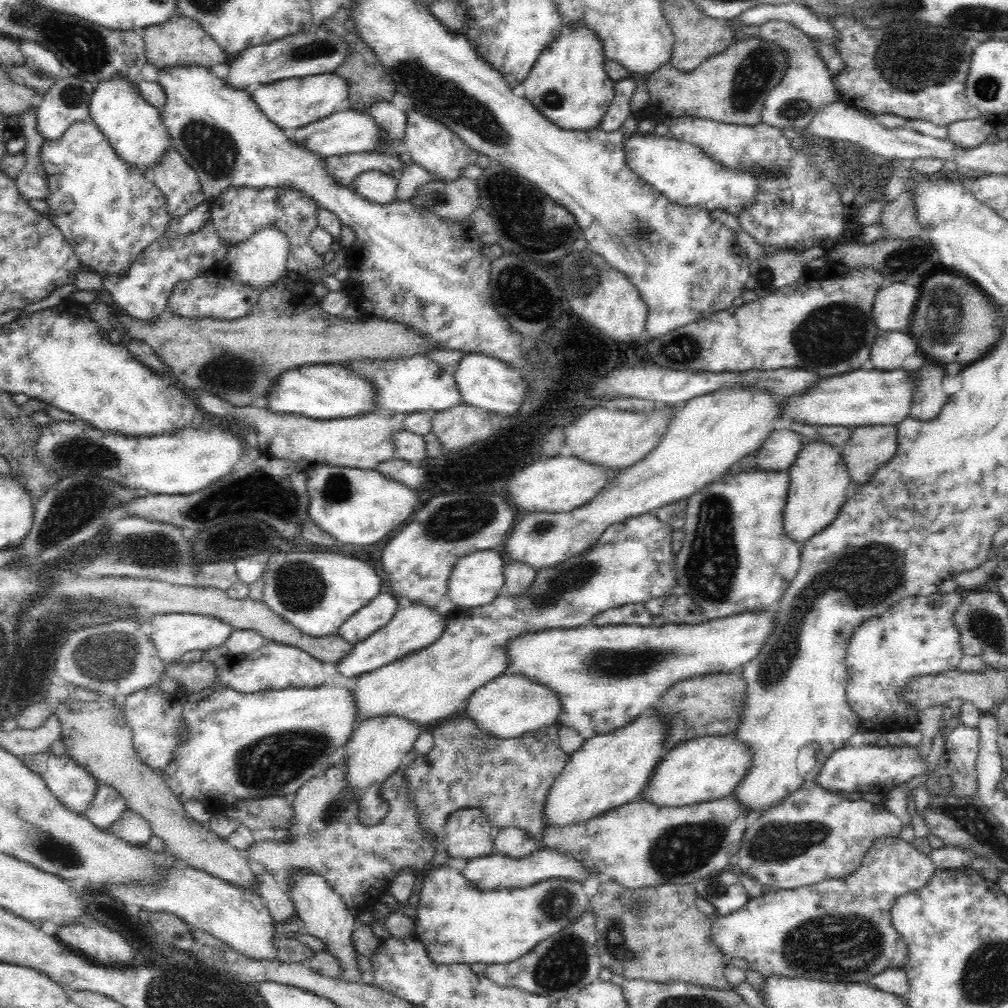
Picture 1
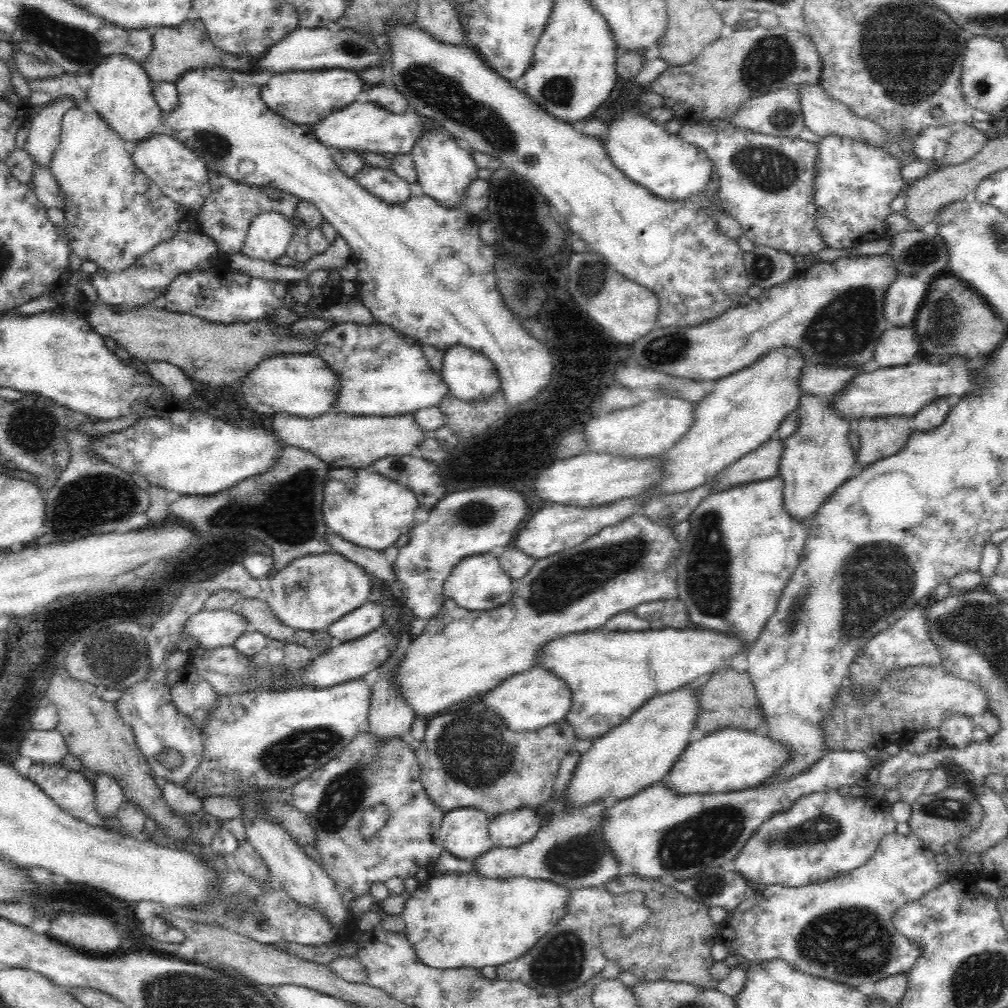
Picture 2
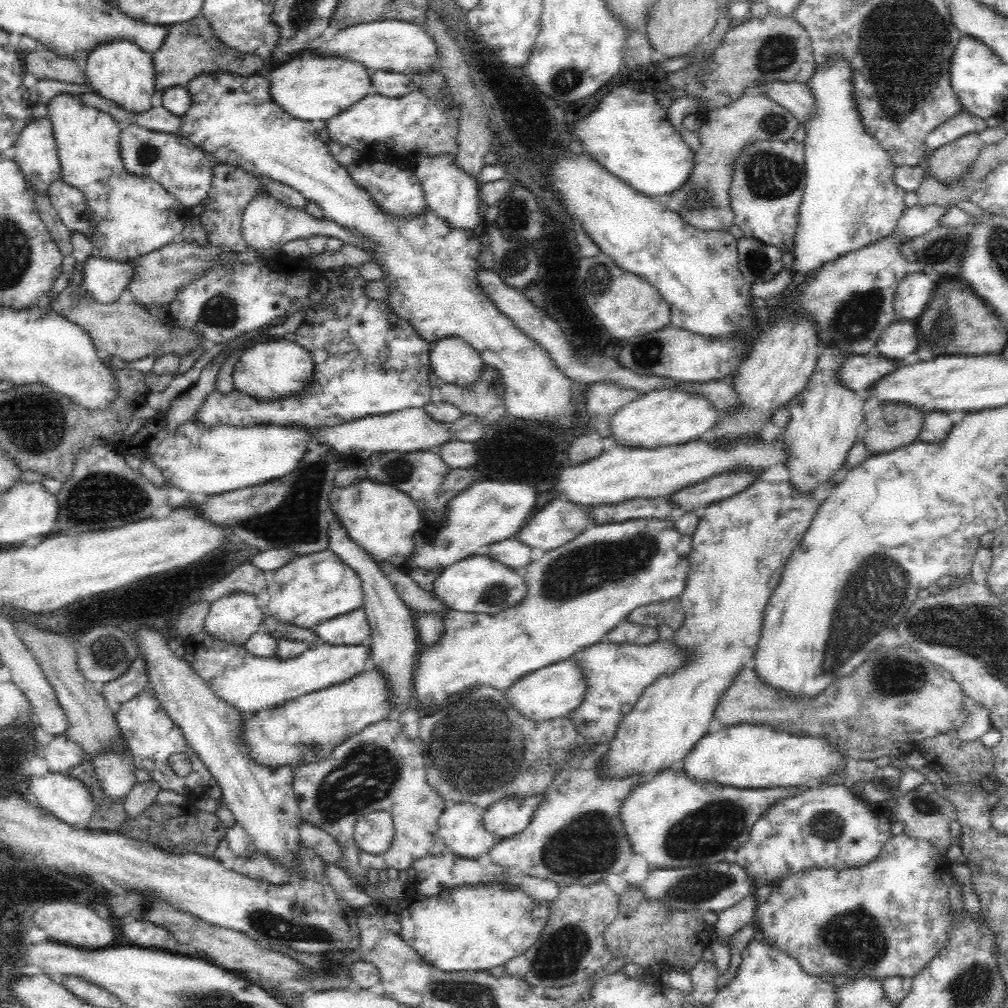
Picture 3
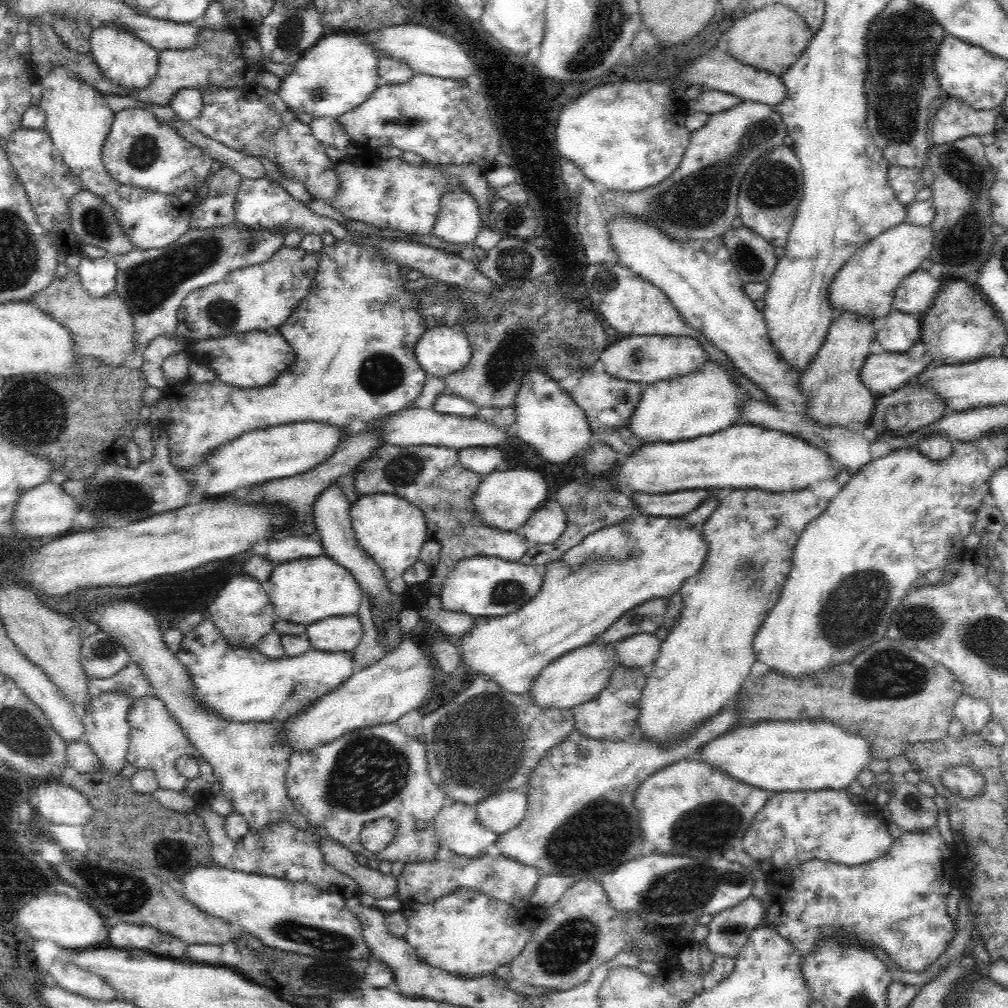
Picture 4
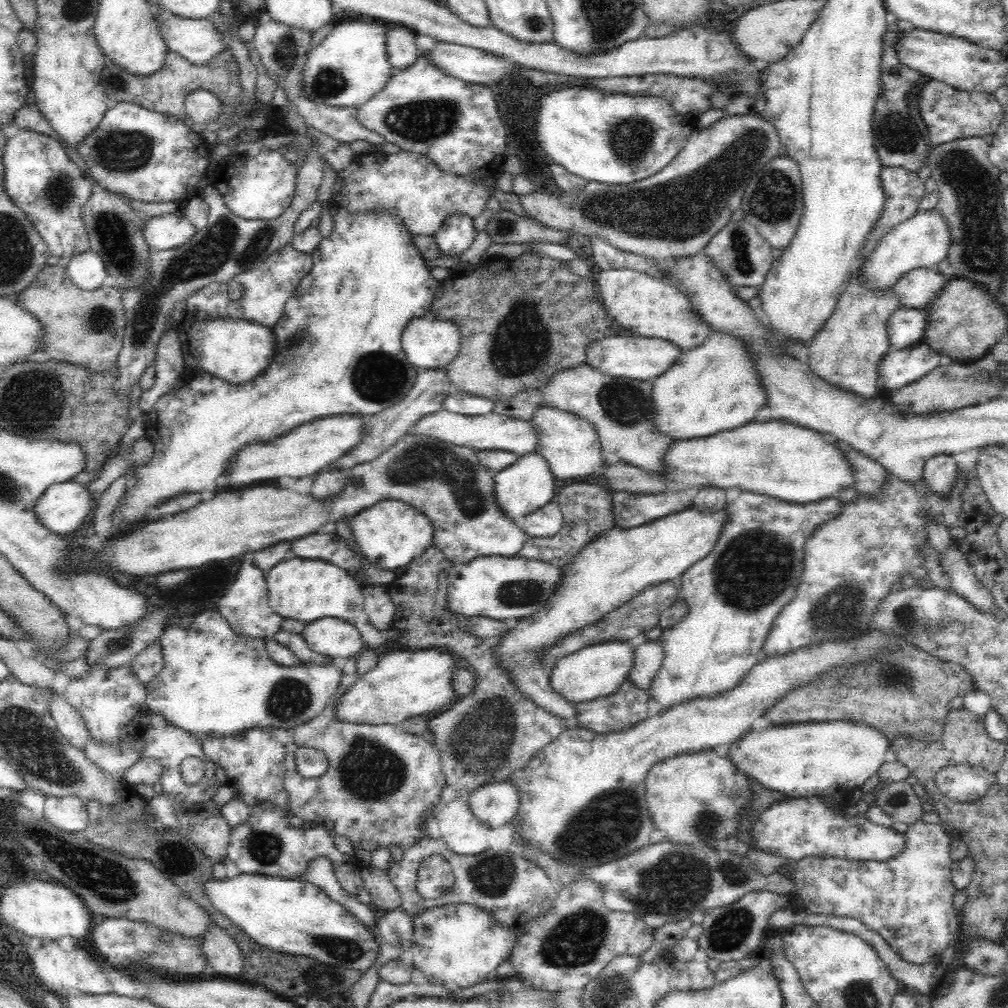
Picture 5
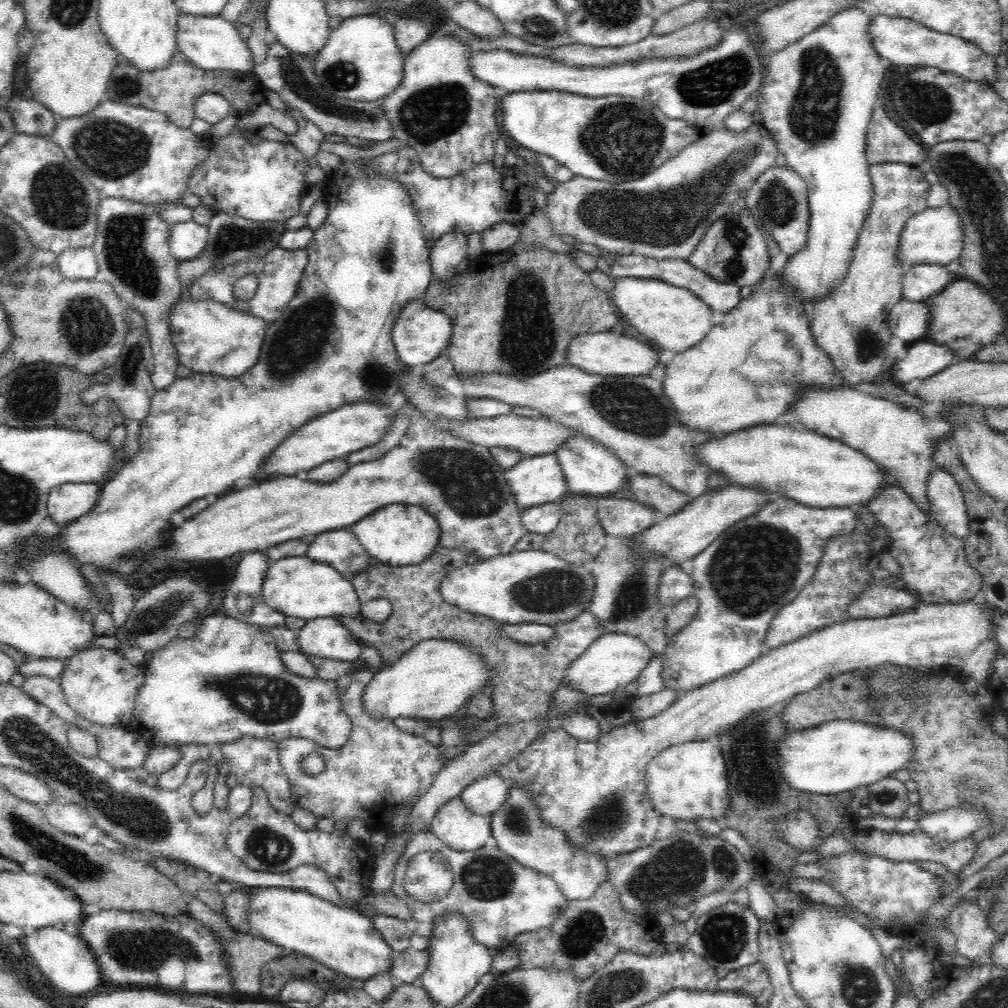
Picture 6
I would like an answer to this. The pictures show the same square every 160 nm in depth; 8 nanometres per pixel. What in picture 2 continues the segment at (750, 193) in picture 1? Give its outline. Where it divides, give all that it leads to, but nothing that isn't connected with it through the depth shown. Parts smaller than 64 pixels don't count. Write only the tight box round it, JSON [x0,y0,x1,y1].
[602,107,714,201]

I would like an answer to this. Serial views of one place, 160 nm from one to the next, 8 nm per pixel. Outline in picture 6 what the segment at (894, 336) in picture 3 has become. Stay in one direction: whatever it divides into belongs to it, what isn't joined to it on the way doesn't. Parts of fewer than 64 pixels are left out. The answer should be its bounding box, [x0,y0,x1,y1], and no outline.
[888,299,929,344]

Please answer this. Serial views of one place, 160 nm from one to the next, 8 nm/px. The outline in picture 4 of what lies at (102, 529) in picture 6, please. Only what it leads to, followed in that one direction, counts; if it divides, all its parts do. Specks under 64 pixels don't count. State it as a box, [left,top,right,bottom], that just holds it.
[160,241,427,470]

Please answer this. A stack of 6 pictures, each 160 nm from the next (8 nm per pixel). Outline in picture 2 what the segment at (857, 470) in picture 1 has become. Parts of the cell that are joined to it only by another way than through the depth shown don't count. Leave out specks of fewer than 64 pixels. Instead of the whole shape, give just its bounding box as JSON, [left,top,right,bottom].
[855,417,911,469]

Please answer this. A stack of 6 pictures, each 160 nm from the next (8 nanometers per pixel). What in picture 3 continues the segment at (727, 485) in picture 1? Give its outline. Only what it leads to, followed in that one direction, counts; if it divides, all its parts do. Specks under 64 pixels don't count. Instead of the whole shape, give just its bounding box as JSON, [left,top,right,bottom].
[600,480,819,785]

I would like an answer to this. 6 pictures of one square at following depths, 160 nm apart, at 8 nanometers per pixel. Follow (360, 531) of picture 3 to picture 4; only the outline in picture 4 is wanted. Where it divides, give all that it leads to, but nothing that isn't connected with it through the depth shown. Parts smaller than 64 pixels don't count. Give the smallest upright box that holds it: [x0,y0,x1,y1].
[349,493,427,594]

